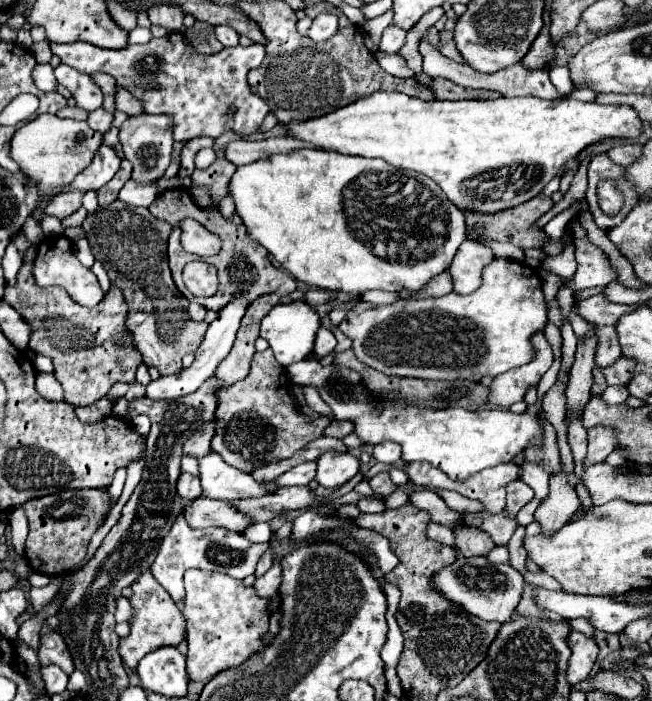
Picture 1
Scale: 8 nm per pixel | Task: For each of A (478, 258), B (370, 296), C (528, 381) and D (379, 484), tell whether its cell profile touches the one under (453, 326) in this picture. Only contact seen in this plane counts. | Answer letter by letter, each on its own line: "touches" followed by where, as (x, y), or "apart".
A: touches (476, 288)
B: touches (379, 304)
C: touches (526, 362)
D: apart

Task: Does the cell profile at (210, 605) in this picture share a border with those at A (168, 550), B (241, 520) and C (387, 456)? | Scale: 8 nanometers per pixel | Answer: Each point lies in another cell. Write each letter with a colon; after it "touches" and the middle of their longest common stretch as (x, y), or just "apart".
A: touches (204, 569)
B: apart
C: apart

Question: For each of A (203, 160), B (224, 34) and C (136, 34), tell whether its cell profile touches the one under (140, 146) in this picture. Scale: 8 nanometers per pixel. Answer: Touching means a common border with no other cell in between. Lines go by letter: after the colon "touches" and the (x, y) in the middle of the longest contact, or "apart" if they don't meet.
A: apart
B: apart
C: apart

